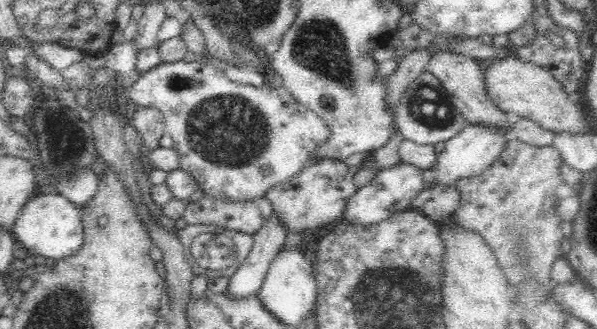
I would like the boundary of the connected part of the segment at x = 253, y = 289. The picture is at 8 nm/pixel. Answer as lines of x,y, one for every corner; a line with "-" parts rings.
272,214
264,227
253,234
253,249
238,263
238,270
229,277
224,296
234,300
257,297
268,269
282,250
286,237
285,225

